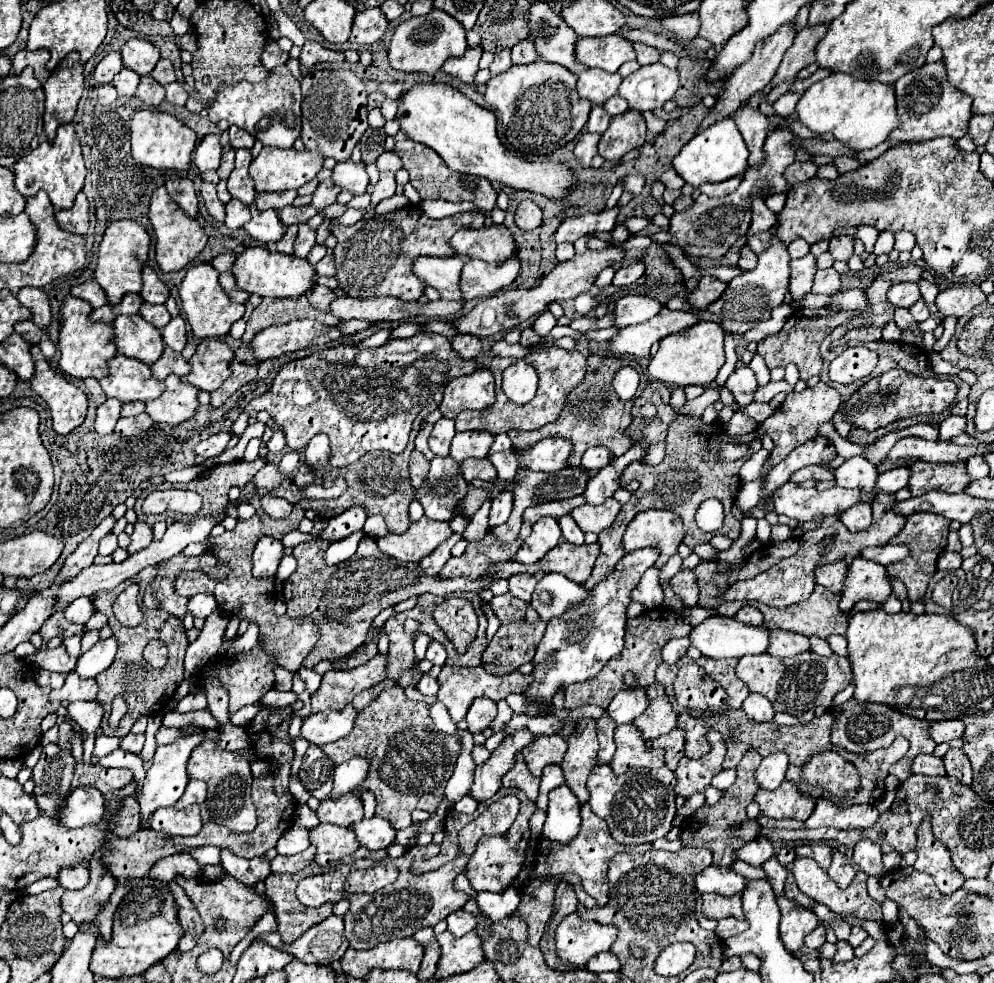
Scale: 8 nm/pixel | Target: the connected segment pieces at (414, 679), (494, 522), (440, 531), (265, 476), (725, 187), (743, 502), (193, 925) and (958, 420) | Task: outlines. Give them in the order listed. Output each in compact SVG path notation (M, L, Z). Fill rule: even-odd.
M414 662L414 666L412 666L410 670L406 670L406 672L400 674L400 678L398 678L398 686L402 686L402 688L406 688L406 686L416 688L416 684L420 682L420 678L422 678L422 672L416 668L416 662Z
M500 492L494 500L492 500L492 508L488 514L488 524L490 528L496 528L500 524L504 524L508 520L512 512L512 492Z
M422 516L408 528L408 532L404 534L388 532L384 538L376 538L376 544L384 554L396 560L420 562L426 554L436 550L450 536L452 530L448 522L436 522Z
M266 462L266 466L264 466L256 476L254 476L254 480L256 480L256 484L258 484L260 490L270 492L270 490L276 490L276 488L282 484L284 474L278 470L276 464Z
M730 178L730 180L724 180L724 182L716 182L716 184L702 184L698 190L706 196L726 196L738 184L740 184L740 178Z
M756 478L752 482L746 482L736 498L736 506L744 512L744 516L758 504L760 498L760 488L762 488L762 478Z
M170 882L170 888L174 892L174 898L176 898L176 904L178 904L178 918L180 918L180 924L184 928L184 938L180 940L178 944L178 952L188 952L196 946L196 942L200 940L202 932L204 932L204 924L200 920L200 914L198 910L194 908L194 904L188 900L186 892L176 884L176 882Z
M948 416L940 424L940 440L952 440L958 434L962 434L966 428L966 418L964 416Z

